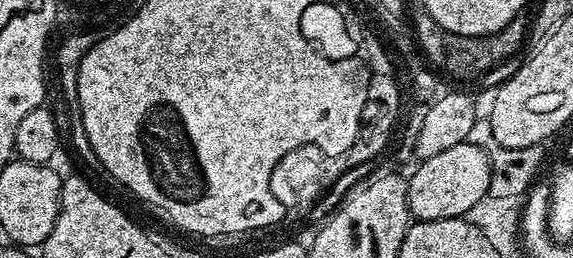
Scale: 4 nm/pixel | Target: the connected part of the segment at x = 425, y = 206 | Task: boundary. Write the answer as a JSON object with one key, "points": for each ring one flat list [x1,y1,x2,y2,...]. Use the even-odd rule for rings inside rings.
{"points":[[470,140,455,144,455,148,447,148,447,152,439,152,439,156,418,161,417,171,408,175,409,213,414,219,443,220,444,218,464,218,486,200,489,193,489,181,492,178,490,155,484,154]]}

